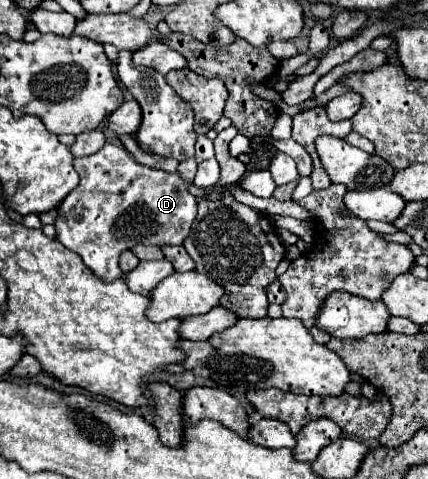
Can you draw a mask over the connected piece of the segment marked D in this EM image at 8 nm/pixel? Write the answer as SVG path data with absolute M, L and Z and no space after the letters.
M107 143L97 153L73 161L81 181L59 205L57 239L79 253L101 281L123 277L119 255L135 245L181 245L197 217L197 199L187 191L179 173L139 165L121 145Z

